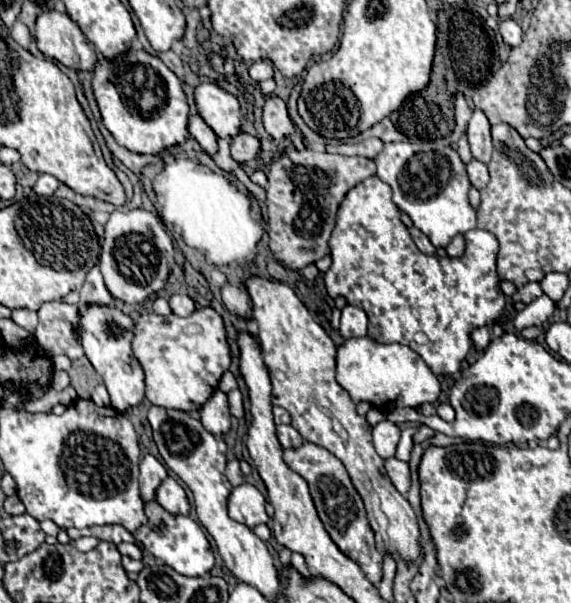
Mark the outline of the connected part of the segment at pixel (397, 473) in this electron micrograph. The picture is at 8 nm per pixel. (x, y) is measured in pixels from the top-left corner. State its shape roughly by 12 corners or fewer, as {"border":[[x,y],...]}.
{"border":[[385,460],[387,476],[399,494],[411,486],[407,462]]}

